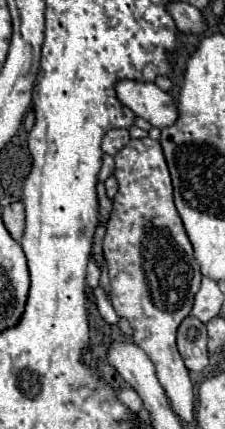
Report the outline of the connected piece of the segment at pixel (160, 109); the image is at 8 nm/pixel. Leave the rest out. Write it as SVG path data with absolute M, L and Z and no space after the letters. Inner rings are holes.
M119 81L117 97L127 105L137 117L143 117L153 127L169 127L177 121L179 109L177 101L161 91L155 83L137 83L137 81Z

